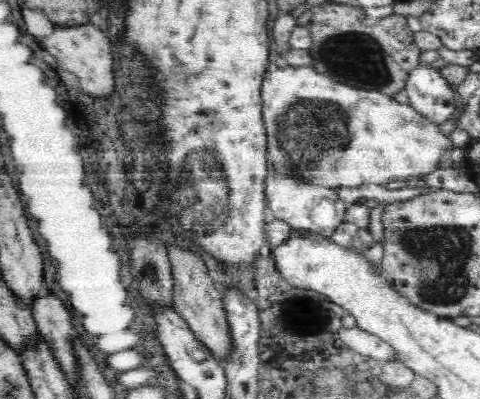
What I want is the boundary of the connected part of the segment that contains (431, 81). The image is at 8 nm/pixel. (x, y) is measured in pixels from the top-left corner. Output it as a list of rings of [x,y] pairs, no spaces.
[[[419,62],[410,71],[405,89],[410,105],[442,126],[457,108],[453,88],[440,69]]]

